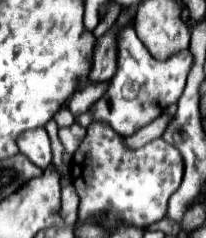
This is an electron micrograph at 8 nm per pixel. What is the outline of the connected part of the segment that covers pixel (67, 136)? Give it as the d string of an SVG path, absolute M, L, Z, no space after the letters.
M72 124L70 128L60 128L60 142L64 144L64 150L70 156L74 156L80 142L84 140L84 136L86 136L86 130L82 126L78 126L78 124Z

